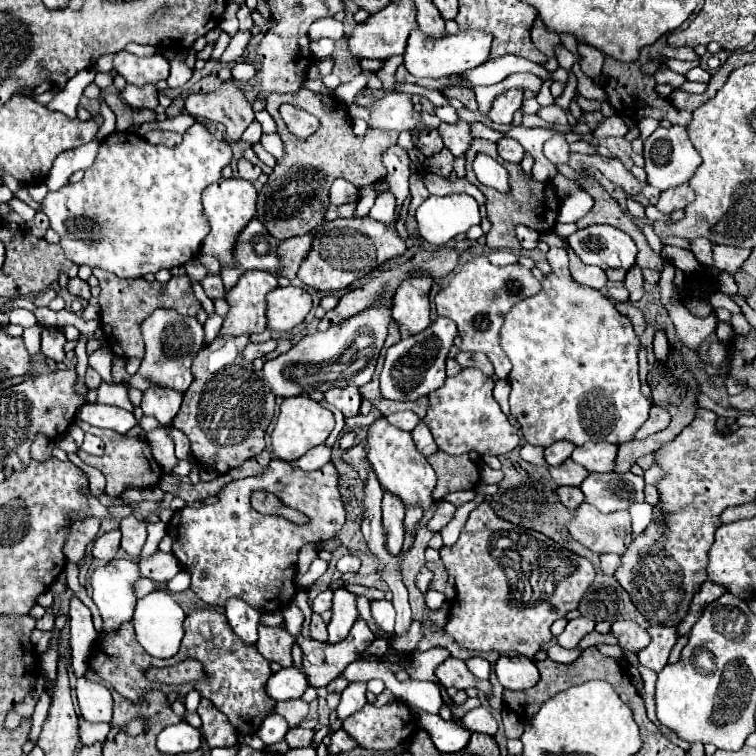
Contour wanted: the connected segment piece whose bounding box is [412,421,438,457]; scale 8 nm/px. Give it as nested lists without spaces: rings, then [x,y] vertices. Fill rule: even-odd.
[[[420,421],[420,423],[416,425],[416,429],[412,431],[412,437],[414,437],[414,443],[416,443],[418,451],[420,451],[424,457],[430,457],[430,455],[434,455],[434,453],[438,451],[438,447],[436,447],[436,443],[434,443],[434,439],[432,439],[432,433],[430,433],[430,429],[426,427],[424,421]]]

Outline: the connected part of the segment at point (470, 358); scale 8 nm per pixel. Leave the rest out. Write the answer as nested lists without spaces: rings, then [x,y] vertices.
[[[458,353],[456,355],[456,361],[462,365],[462,367],[478,367],[484,375],[492,377],[494,375],[494,367],[490,363],[490,359],[484,355],[484,353]]]

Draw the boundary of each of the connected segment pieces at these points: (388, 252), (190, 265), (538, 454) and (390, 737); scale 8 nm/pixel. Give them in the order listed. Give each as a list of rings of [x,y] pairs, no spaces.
[[[348,217],[334,219],[318,229],[314,229],[312,247],[298,269],[298,279],[316,291],[332,293],[346,289],[352,281],[368,275],[374,267],[384,261],[402,255],[406,251],[404,239],[398,235],[394,227],[388,227],[372,217]]]
[[[198,259],[188,261],[184,267],[186,267],[186,275],[192,277],[192,279],[196,279],[196,281],[202,281],[208,275],[208,267],[202,265]]]
[[[526,443],[522,449],[520,449],[520,457],[528,463],[536,463],[536,465],[544,465],[544,447],[536,447],[536,445],[530,445]]]
[[[392,701],[380,709],[366,703],[360,711],[352,713],[342,727],[358,741],[360,747],[372,751],[390,751],[412,735],[416,729],[416,719],[400,701]]]

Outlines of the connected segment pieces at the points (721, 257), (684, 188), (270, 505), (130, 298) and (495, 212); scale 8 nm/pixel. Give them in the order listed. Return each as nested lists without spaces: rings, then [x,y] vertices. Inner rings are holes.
[[[714,245],[712,257],[714,257],[714,267],[722,273],[736,273],[742,263],[748,259],[750,251],[740,249],[740,247],[726,247],[726,245]]]
[[[684,183],[684,185],[662,191],[660,201],[656,203],[656,209],[662,211],[664,215],[670,215],[676,209],[684,209],[692,201],[694,201],[694,189],[688,183]]]
[[[254,492],[251,497],[252,507],[264,515],[281,515],[297,524],[305,524],[308,518],[298,510],[286,507],[273,493]]]
[[[92,269],[92,275],[98,277],[100,281],[100,323],[104,331],[104,339],[110,347],[110,351],[118,357],[144,357],[144,345],[142,345],[142,333],[140,325],[142,321],[158,307],[174,309],[184,315],[196,315],[198,309],[202,307],[200,301],[194,297],[190,279],[186,275],[182,277],[172,277],[168,283],[158,283],[158,281],[146,281],[144,277],[138,279],[120,279],[114,277],[112,273],[106,273],[104,269]]]
[[[474,139],[468,153],[466,153],[466,171],[468,171],[468,181],[474,183],[486,197],[486,211],[488,211],[488,219],[492,221],[492,229],[488,231],[486,235],[486,245],[490,249],[512,249],[512,251],[518,251],[518,239],[516,239],[516,227],[518,225],[526,225],[538,233],[548,233],[552,231],[556,224],[556,211],[558,211],[558,197],[556,197],[556,191],[552,187],[552,183],[540,183],[540,181],[534,181],[532,175],[526,175],[522,171],[520,165],[516,163],[508,163],[504,161],[498,151],[496,151],[496,143],[490,143],[490,141],[484,141],[484,139]],[[478,153],[486,153],[490,157],[494,157],[502,167],[508,169],[510,173],[510,183],[512,183],[512,191],[508,195],[504,193],[498,193],[482,183],[478,183],[474,171],[472,171],[472,161]]]

